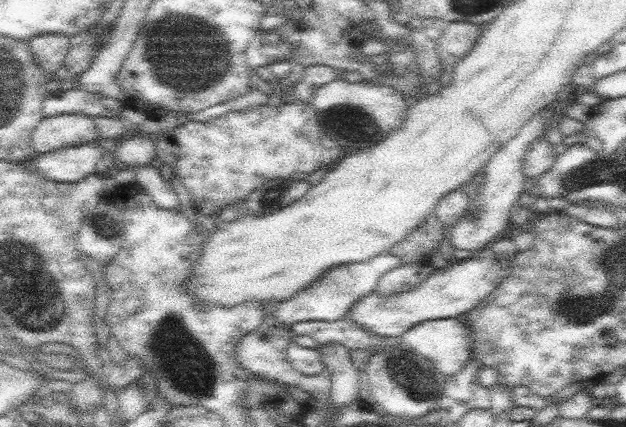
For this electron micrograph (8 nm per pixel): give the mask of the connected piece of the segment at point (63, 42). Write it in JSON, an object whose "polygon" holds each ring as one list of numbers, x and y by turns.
{"polygon":[[55,33,55,35,35,36,31,41,27,41,33,58,37,64,50,73,56,73,65,65,70,50,69,36]]}

